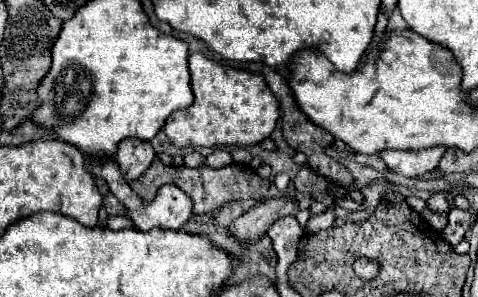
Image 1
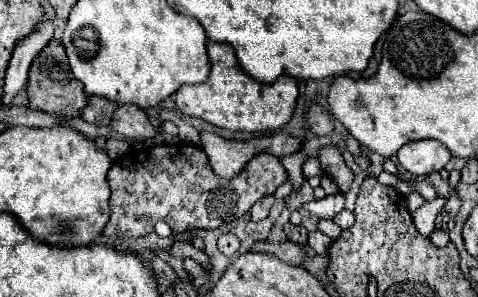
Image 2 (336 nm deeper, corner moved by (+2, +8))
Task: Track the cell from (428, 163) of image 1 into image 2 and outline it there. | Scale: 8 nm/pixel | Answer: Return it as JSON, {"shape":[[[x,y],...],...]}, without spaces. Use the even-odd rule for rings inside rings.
{"shape":[[[416,140],[398,150],[398,162],[416,176],[428,176],[442,170],[452,158],[450,150],[438,140]]]}

